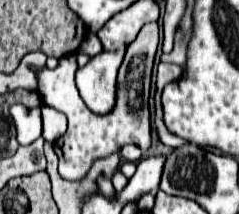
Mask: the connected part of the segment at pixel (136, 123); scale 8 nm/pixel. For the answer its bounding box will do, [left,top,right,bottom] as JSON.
[38,23,158,181]

